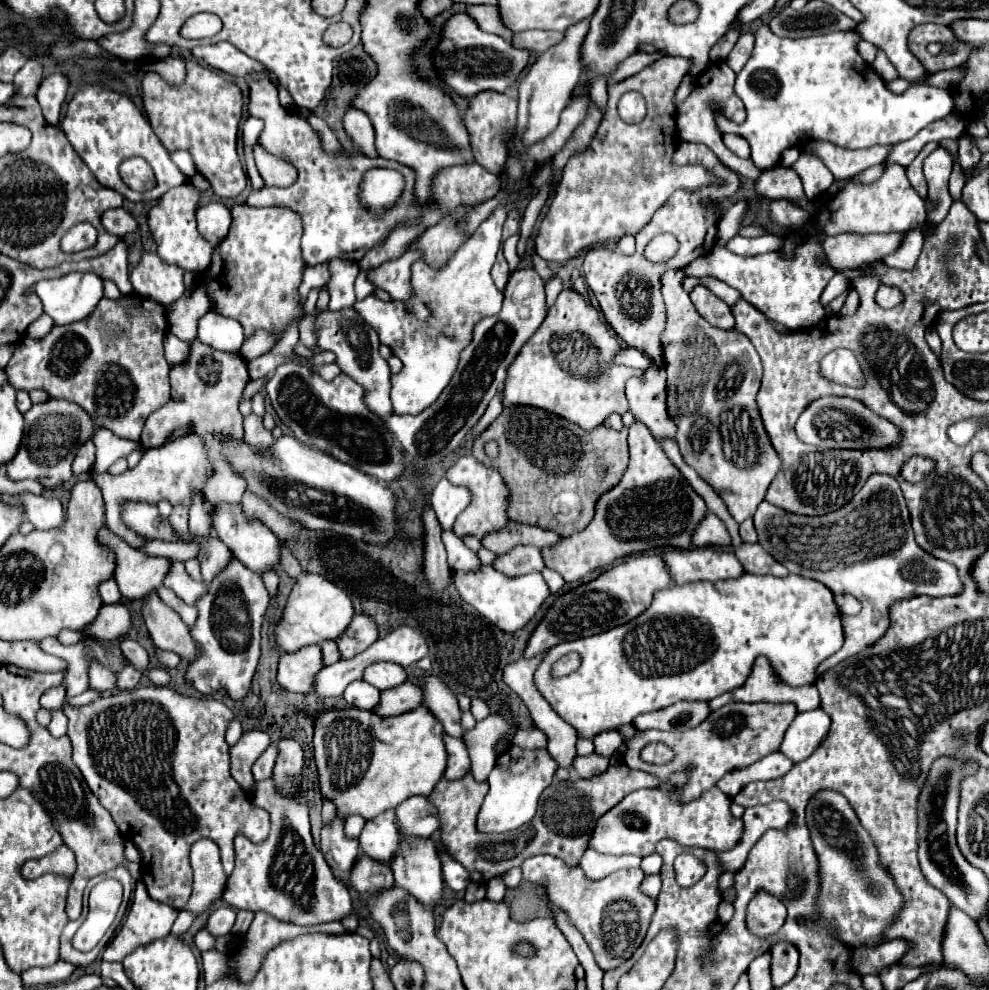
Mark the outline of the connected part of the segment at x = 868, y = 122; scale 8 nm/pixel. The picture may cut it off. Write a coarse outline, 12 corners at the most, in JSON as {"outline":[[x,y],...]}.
{"outline":[[766,25],[736,95],[760,171],[790,147],[902,143],[952,113],[946,89],[892,93],[856,31]]}

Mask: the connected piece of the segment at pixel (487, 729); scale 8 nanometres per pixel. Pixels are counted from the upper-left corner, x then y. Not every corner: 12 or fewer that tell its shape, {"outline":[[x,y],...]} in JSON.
{"outline":[[492,713],[462,735],[472,775],[486,779],[496,765],[494,745],[514,729]]}

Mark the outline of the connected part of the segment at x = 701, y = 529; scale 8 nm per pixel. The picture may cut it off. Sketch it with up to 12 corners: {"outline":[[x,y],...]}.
{"outline":[[712,511],[704,515],[692,543],[726,547],[730,545],[724,521]]}

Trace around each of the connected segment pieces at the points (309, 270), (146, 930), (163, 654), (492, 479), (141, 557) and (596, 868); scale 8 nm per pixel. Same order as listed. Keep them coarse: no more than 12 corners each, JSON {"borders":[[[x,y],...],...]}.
{"borders":[[[328,263],[306,267],[298,287],[304,303],[312,289],[328,281]],[[136,883],[134,901],[102,957],[122,961],[166,937],[176,909],[150,899]],[[155,649],[160,667],[172,669],[180,655],[172,651]],[[464,455],[446,471],[472,489],[454,533],[484,537],[502,529],[510,491],[496,469]],[[108,529],[100,543],[116,551],[114,581],[122,599],[158,589],[170,567],[146,557]],[[586,849],[578,867],[588,879],[636,867],[636,855]]]}

